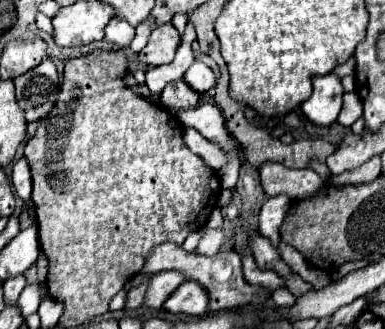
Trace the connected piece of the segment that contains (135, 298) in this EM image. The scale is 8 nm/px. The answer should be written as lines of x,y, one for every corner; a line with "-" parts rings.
145,276
143,282
141,282
137,288
129,290
129,294
127,294
129,300
127,300
127,304
125,304
125,310
137,310
137,308
143,304
143,296
145,296
145,290
147,290
151,278
153,278
153,276
149,276
149,278

